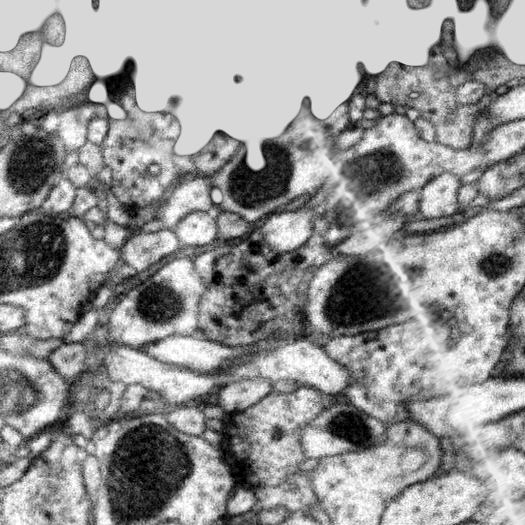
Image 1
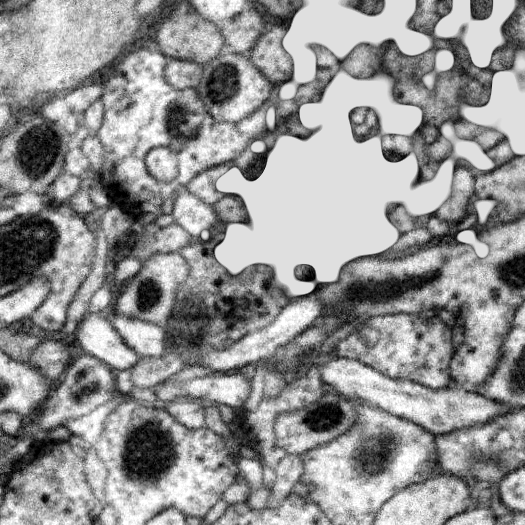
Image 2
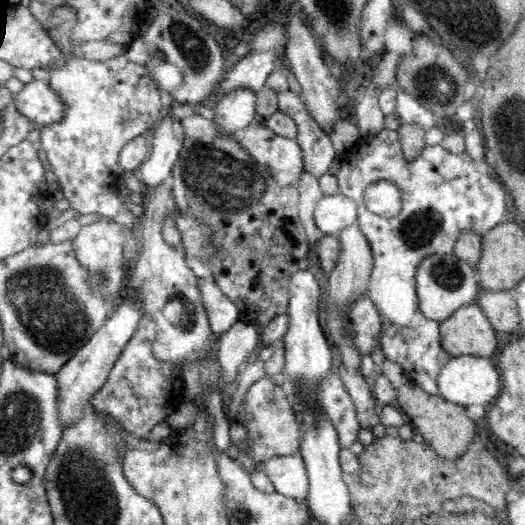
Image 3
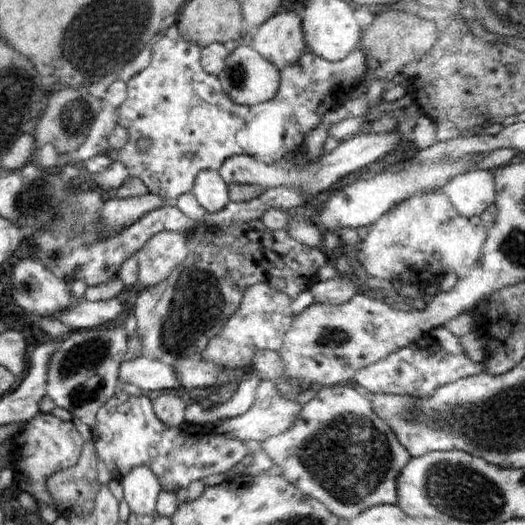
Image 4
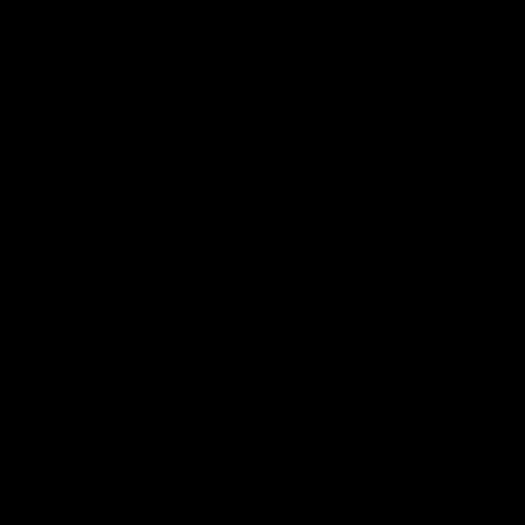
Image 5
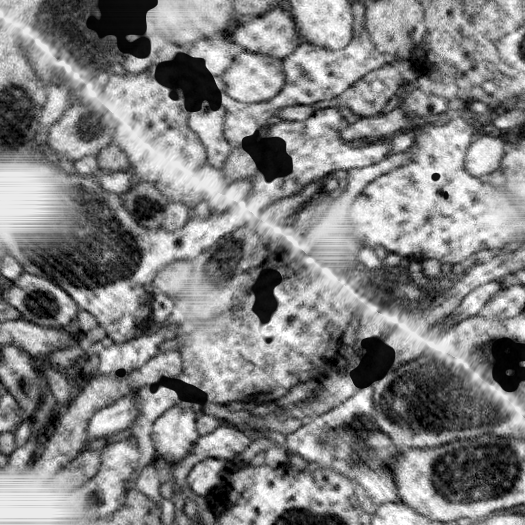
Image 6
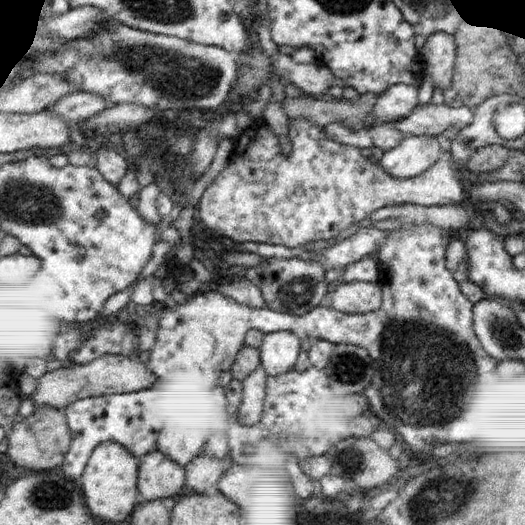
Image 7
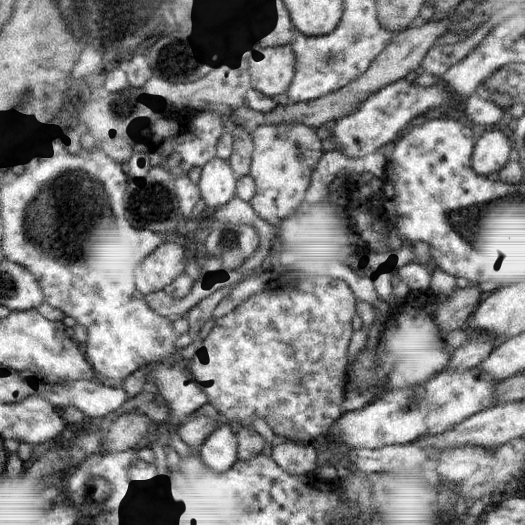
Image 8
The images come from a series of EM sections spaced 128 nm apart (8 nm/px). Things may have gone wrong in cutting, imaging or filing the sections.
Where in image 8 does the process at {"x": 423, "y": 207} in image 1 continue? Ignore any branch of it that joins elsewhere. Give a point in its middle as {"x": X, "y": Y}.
{"x": 493, "y": 150}

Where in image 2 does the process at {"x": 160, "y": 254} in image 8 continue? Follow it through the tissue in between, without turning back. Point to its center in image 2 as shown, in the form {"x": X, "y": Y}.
{"x": 151, "y": 296}

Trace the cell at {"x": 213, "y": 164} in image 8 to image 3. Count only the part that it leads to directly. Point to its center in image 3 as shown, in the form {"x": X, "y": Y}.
{"x": 333, "y": 213}

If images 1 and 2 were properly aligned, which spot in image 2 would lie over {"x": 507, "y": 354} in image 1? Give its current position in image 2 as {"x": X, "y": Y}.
{"x": 511, "y": 361}

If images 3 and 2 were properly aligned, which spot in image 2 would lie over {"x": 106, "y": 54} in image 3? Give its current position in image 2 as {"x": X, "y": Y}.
{"x": 102, "y": 468}

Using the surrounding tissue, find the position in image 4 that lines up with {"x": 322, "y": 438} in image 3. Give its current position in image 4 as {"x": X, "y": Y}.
{"x": 422, "y": 173}

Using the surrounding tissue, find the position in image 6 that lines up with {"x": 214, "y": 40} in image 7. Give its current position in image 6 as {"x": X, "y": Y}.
{"x": 401, "y": 450}

